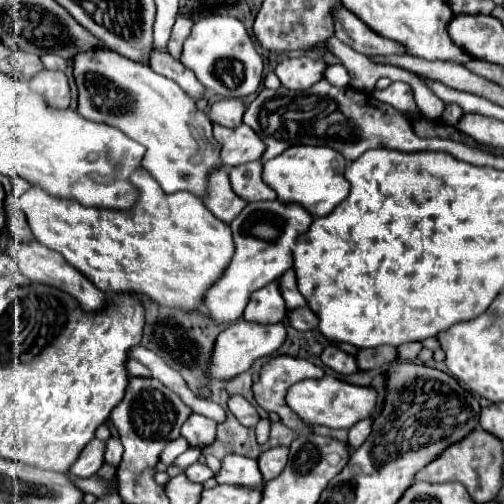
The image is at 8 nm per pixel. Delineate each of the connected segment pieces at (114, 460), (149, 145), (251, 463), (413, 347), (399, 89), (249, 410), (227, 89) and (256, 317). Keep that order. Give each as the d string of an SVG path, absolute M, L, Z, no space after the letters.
M110 438L106 442L106 462L114 468L120 466L120 462L122 462L122 444L120 444L120 440Z
M110 48L78 52L72 62L78 88L78 114L116 126L128 138L146 146L142 166L164 192L188 190L204 196L208 172L220 164L220 146L212 136L212 122L196 108L196 102L178 84L156 74L150 66L132 62Z
M230 454L222 460L222 470L216 476L218 484L232 484L232 486L244 486L244 488L258 488L264 486L264 478L258 470L256 460L246 456Z
M410 342L406 346L398 346L398 356L402 360L416 360L420 350L422 350L422 342Z
M392 82L384 90L374 90L372 96L378 98L380 102L394 106L400 112L412 112L414 114L418 110L418 106L414 102L414 92L412 92L410 84L406 84L406 82Z
M232 396L228 400L228 410L236 416L236 420L244 426L256 426L256 422L260 420L256 408L244 398L244 396Z
M212 14L198 20L192 28L192 34L184 42L180 60L196 74L206 90L220 98L246 98L254 94L262 82L262 58L256 52L256 46L244 24L234 16Z
M278 280L270 282L262 290L256 290L250 296L250 302L244 310L244 320L248 322L272 324L272 322L282 322L284 318L286 318L286 302L280 294Z

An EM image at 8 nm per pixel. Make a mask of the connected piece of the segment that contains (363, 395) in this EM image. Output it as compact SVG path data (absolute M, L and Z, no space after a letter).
M324 376L320 380L300 380L290 386L286 402L308 424L320 424L328 428L352 428L356 422L372 416L372 412L376 410L378 392L372 386L356 386L334 376Z

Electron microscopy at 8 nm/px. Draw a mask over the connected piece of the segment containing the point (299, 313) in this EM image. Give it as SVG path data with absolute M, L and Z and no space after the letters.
M310 308L288 312L288 322L290 322L290 326L294 326L296 330L302 330L302 332L318 328L318 316Z

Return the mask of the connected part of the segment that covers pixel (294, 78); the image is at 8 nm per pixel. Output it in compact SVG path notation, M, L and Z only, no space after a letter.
M288 58L276 66L276 76L280 78L282 86L290 90L306 90L314 82L322 80L326 70L324 62L314 62L310 58Z

